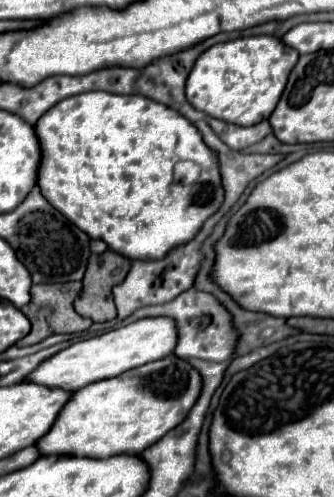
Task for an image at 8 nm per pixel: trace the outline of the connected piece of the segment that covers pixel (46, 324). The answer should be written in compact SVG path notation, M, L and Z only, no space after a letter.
M81 282L37 284L37 286L33 286L31 288L31 302L21 308L21 312L29 318L33 328L25 338L21 338L17 342L17 346L31 346L31 344L37 344L37 342L41 342L41 340L45 340L47 336L53 336L53 334L75 334L75 332L87 330L93 324L93 320L83 318L73 310L73 300L81 294L81 288L83 288Z

